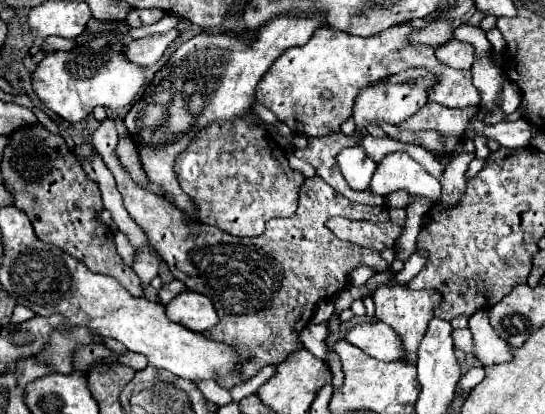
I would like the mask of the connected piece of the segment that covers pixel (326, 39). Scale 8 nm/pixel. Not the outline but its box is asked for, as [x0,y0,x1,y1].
[256,22,482,136]

